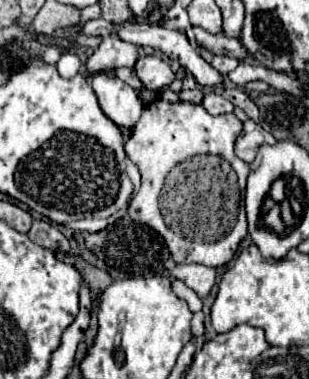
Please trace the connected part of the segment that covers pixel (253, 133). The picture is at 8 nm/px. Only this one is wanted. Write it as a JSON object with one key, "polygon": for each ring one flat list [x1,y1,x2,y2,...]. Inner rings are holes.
{"polygon":[[249,119,249,121,245,121,243,133,235,143,235,153,237,153,239,159,251,163,255,159,255,153,257,153,259,145,263,145,263,143,273,145,275,137,271,133,267,133,265,129,261,129,261,125,257,125,255,121]]}

